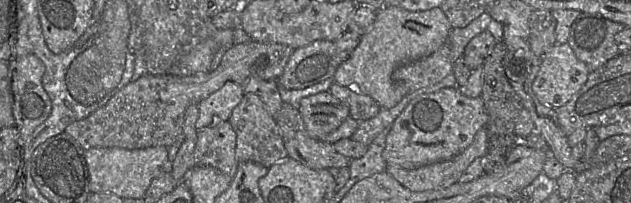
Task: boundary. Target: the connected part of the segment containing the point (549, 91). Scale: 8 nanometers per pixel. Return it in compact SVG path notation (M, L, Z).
M566 42L555 44L541 59L541 64L532 83L532 90L544 105L557 109L565 105L586 83L590 70L580 61Z

